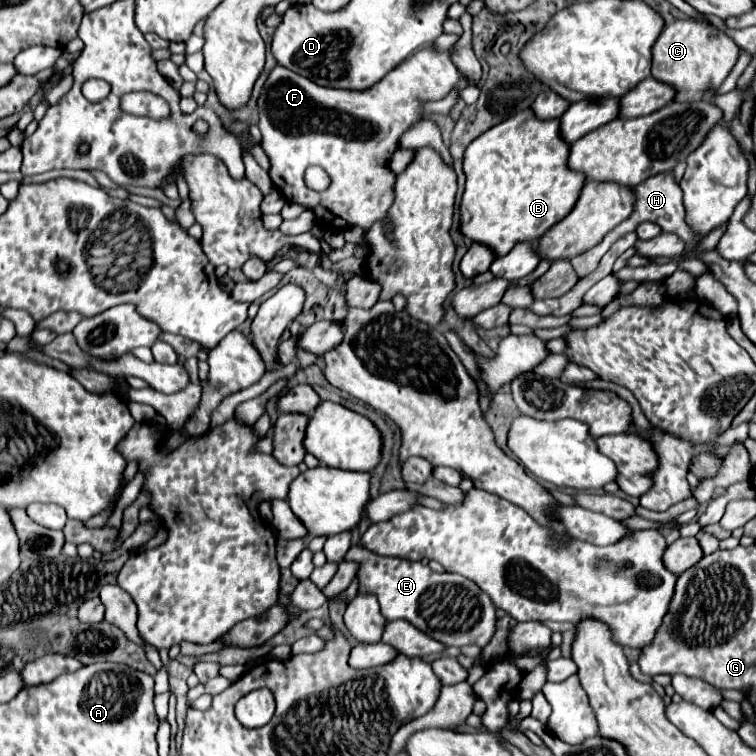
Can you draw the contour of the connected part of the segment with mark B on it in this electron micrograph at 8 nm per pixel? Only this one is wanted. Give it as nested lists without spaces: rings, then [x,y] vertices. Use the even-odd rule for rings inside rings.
[[[524,109],[504,123],[490,127],[480,139],[474,139],[464,153],[464,173],[466,191],[460,203],[460,233],[474,243],[486,245],[496,257],[504,257],[516,243],[534,243],[540,239],[554,223],[570,213],[574,207],[582,185],[586,183],[582,173],[570,171],[566,165],[568,143],[560,139],[560,121],[540,121],[530,109]]]

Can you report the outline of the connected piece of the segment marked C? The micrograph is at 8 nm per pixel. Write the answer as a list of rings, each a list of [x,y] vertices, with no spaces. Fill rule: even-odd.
[[[674,21],[664,27],[652,45],[652,77],[676,89],[676,103],[696,103],[708,99],[714,87],[720,87],[738,59],[738,45],[714,25],[700,21]]]

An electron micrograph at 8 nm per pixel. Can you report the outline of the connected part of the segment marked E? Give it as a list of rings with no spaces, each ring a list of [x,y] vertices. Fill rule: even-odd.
[[[360,545],[350,547],[344,559],[358,563],[358,593],[376,595],[380,613],[388,621],[404,619],[432,639],[454,647],[486,647],[494,637],[496,607],[492,607],[492,599],[488,599],[488,595],[470,579],[464,579],[456,573],[434,573],[428,565],[422,563],[382,557]]]

